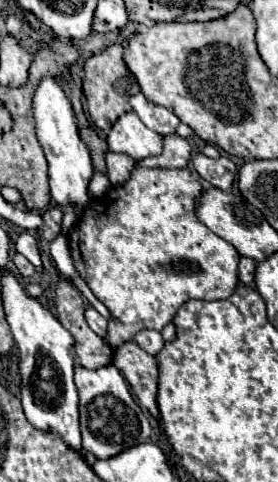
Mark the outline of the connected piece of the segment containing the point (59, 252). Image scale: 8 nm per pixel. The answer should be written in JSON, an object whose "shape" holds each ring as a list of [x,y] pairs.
{"shape":[[[57,236],[57,238],[51,242],[51,256],[53,256],[55,266],[59,268],[61,276],[65,276],[65,278],[69,278],[71,282],[75,282],[75,286],[81,290],[81,294],[83,294],[106,319],[113,318],[110,311],[103,306],[103,302],[97,300],[97,298],[89,292],[87,282],[77,274],[77,270],[75,270],[75,266],[73,266],[73,258],[71,258],[69,244],[67,244],[67,238],[65,238],[65,236]]]}

